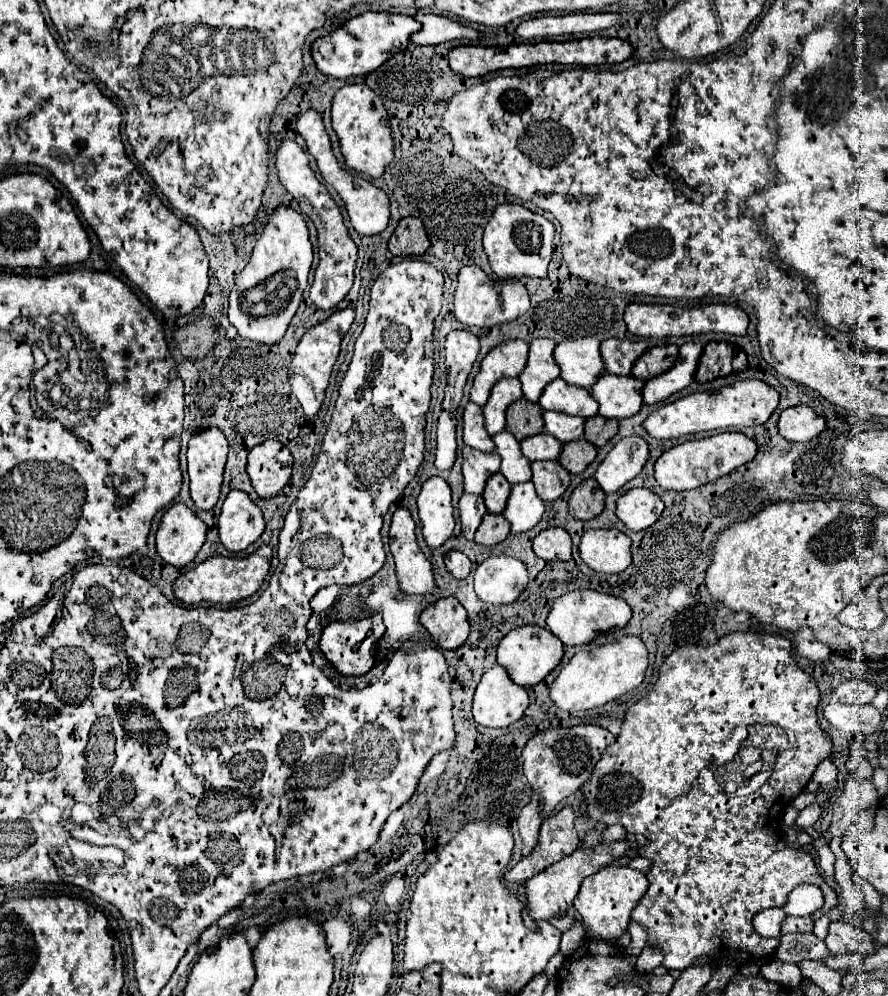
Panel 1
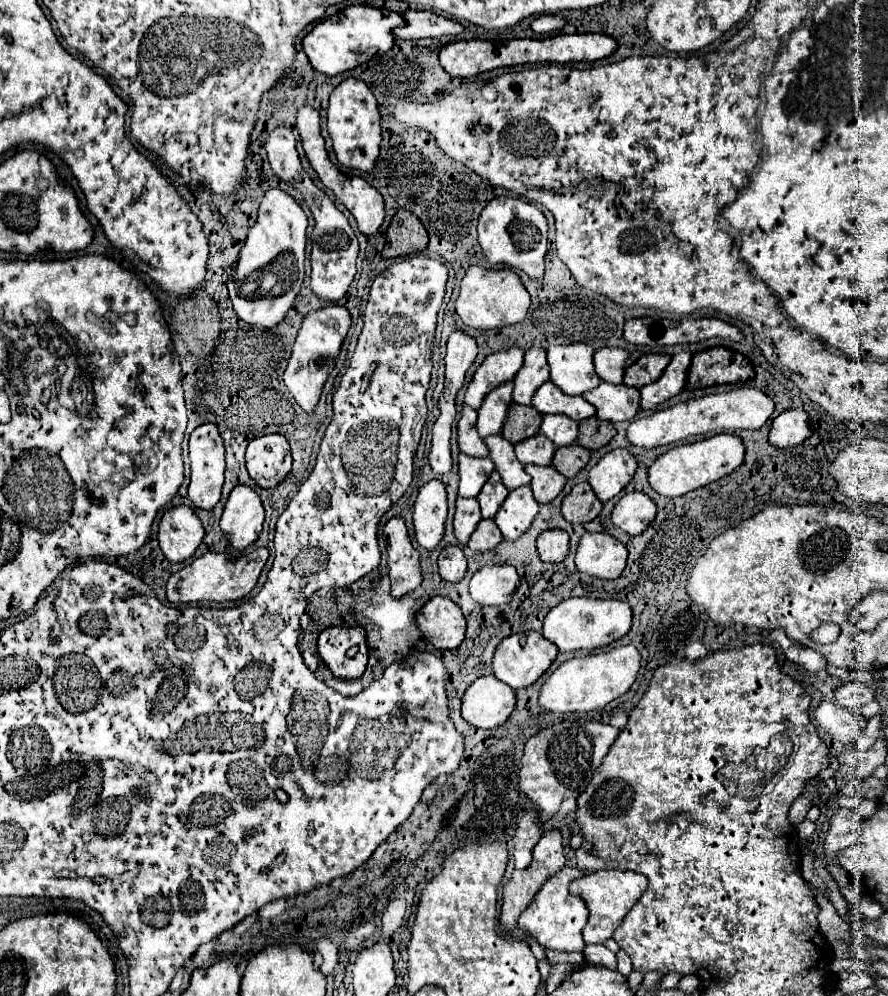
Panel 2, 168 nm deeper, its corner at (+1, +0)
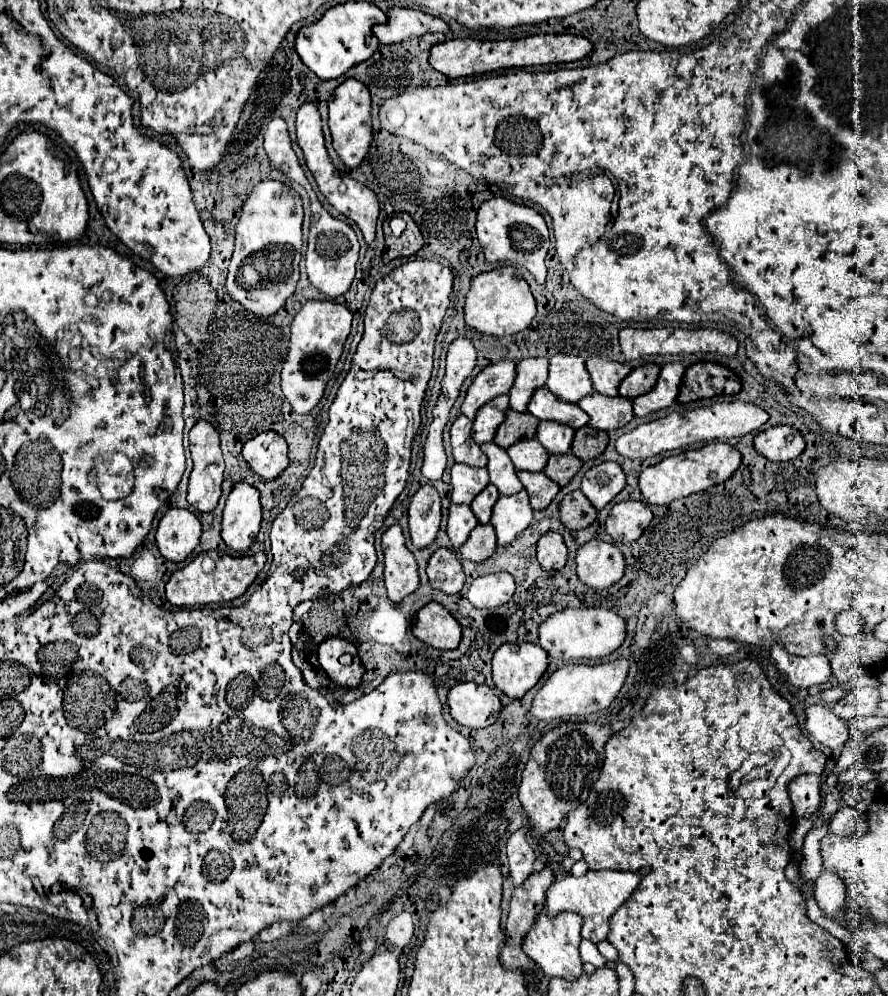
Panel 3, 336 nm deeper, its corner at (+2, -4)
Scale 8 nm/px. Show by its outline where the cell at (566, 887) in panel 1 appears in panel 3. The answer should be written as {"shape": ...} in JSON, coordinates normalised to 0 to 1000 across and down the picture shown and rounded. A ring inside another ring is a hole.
{"shape":[[[613,912],[604,920],[595,938],[590,940],[588,952],[613,974],[613,978],[649,984],[655,978],[655,966],[653,966],[653,958],[651,958],[651,950],[655,944],[653,932],[655,932],[655,920],[651,920],[646,916],[628,916],[624,922],[619,922],[617,914]]]}

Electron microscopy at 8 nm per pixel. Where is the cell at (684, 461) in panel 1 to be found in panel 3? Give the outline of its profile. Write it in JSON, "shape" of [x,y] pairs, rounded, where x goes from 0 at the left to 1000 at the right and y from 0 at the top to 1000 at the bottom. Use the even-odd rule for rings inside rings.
{"shape":[[[800,444],[786,452],[775,452],[761,458],[752,458],[745,464],[730,468],[721,474],[721,492],[732,506],[755,506],[764,500],[773,500],[777,496],[791,494],[800,488],[818,484],[833,468],[833,454],[813,444]]]}

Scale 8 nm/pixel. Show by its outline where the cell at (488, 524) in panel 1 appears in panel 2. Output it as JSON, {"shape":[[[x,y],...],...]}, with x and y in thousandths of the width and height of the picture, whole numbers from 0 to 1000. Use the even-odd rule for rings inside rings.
{"shape":[[[542,522],[533,534],[533,538],[528,540],[526,548],[535,554],[548,554],[555,552],[562,544],[566,542],[560,526],[555,522]]]}

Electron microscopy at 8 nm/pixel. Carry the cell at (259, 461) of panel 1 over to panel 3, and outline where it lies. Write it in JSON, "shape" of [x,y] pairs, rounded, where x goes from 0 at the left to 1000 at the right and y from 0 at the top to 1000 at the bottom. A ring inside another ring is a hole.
{"shape":[[[295,434],[279,442],[273,452],[275,462],[295,482],[304,484],[313,480],[324,468],[324,448],[322,442],[311,434]]]}

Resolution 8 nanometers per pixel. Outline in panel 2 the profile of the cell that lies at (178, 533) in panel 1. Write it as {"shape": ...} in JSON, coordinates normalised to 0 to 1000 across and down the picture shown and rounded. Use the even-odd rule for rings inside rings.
{"shape":[[[213,508],[188,512],[179,524],[179,550],[193,564],[208,564],[229,542],[229,526]]]}

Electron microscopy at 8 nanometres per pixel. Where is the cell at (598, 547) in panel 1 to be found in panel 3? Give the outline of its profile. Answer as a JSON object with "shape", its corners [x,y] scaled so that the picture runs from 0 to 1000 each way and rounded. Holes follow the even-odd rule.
{"shape":[[[664,542],[651,550],[649,572],[660,588],[678,592],[703,578],[703,558],[691,546]]]}

